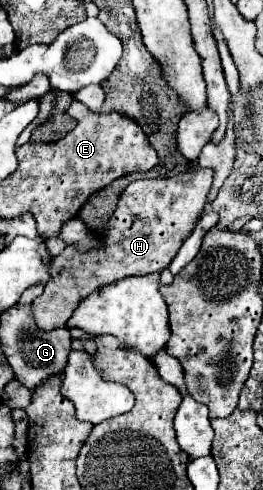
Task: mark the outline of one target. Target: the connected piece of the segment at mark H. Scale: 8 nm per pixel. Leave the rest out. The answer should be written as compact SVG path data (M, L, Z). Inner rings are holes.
M197 169L177 173L175 177L129 183L109 217L107 233L101 235L101 245L89 251L81 251L77 245L67 245L63 253L53 259L51 281L45 285L43 295L31 303L35 325L43 331L65 327L79 303L93 291L125 277L163 271L197 225L213 185L213 175L213 169Z

